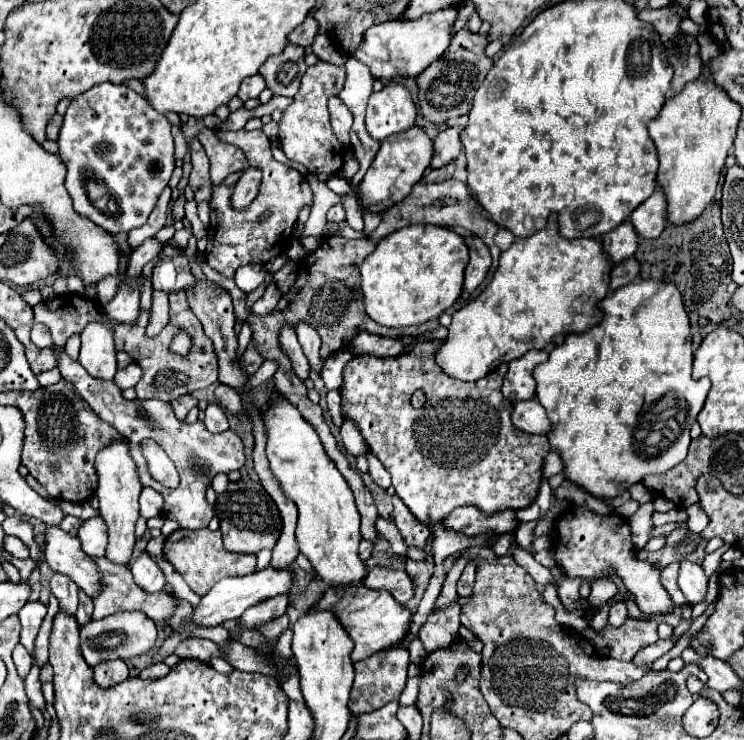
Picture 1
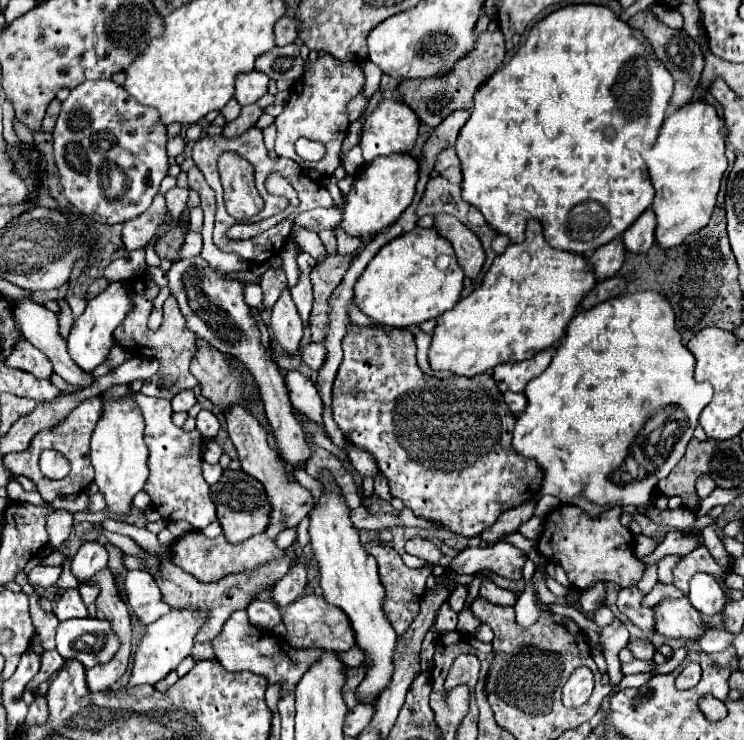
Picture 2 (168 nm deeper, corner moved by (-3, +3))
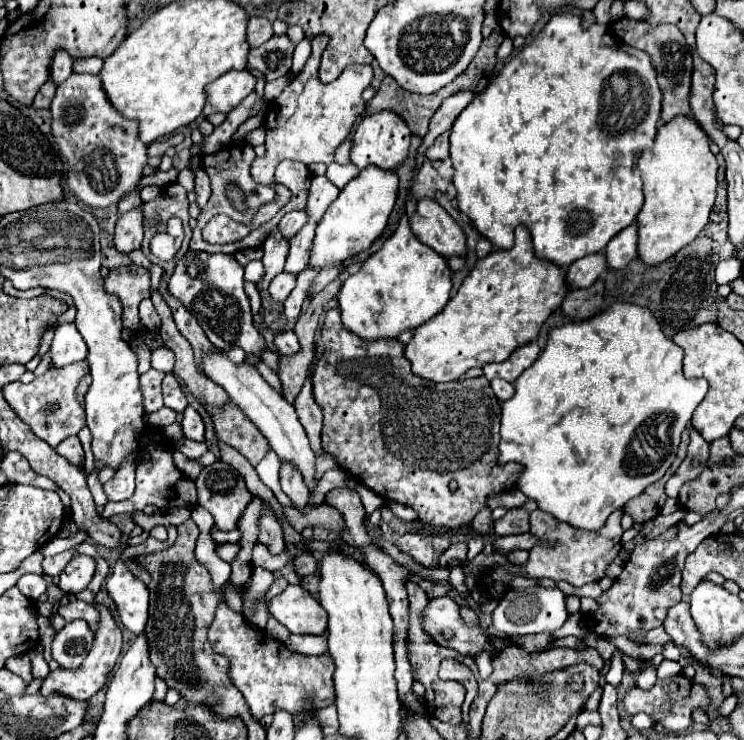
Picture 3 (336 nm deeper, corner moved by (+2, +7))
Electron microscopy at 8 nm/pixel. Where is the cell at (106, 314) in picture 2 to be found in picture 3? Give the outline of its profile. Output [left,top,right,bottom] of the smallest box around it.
[50,323,88,367]

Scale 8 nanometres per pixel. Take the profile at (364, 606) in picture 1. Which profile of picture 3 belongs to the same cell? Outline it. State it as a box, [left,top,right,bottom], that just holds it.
[268,585,326,635]

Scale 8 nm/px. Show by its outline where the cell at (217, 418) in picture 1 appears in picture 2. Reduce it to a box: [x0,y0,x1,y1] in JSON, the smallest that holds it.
[197,409,219,439]

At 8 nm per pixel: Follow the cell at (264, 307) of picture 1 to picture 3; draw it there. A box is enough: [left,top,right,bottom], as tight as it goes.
[256,227,288,289]

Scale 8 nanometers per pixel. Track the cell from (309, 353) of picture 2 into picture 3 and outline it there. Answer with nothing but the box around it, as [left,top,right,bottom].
[274,331,300,355]

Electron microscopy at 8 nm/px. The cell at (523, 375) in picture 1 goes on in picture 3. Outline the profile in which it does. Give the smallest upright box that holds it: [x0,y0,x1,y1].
[484,341,540,383]

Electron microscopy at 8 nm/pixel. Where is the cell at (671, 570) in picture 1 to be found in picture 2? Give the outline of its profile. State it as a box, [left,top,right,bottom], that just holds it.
[673,547,721,595]

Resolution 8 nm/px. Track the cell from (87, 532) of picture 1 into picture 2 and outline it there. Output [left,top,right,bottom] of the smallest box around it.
[71,541,107,581]

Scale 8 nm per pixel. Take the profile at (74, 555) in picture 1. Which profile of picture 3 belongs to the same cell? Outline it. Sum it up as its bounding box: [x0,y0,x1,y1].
[40,605,122,701]

